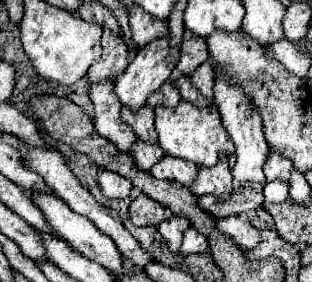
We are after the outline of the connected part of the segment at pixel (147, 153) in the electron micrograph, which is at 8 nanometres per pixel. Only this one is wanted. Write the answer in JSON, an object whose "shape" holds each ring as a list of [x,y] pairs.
{"shape":[[[135,143],[131,157],[135,159],[135,165],[141,171],[151,171],[151,167],[155,163],[159,163],[163,159],[163,149],[159,145],[151,145],[151,143]]]}

